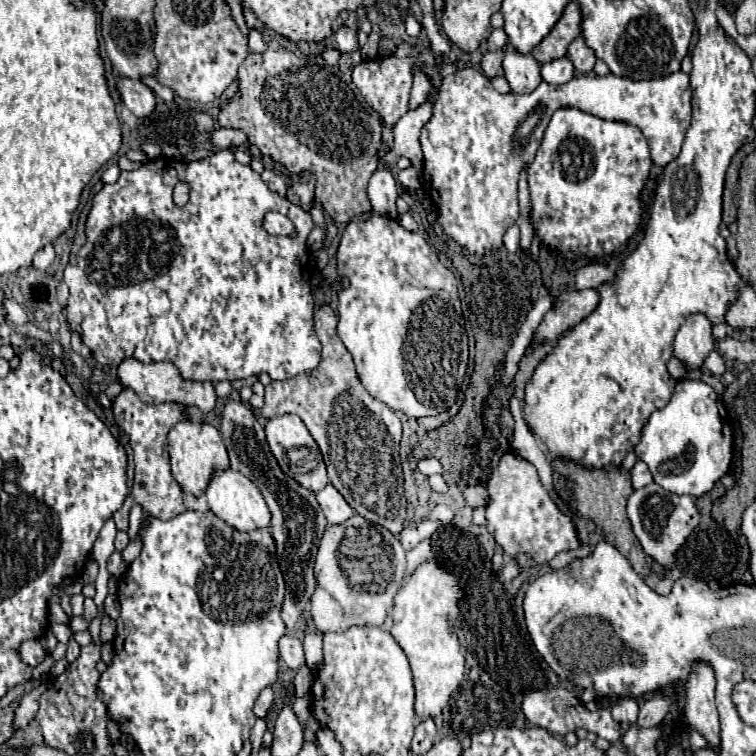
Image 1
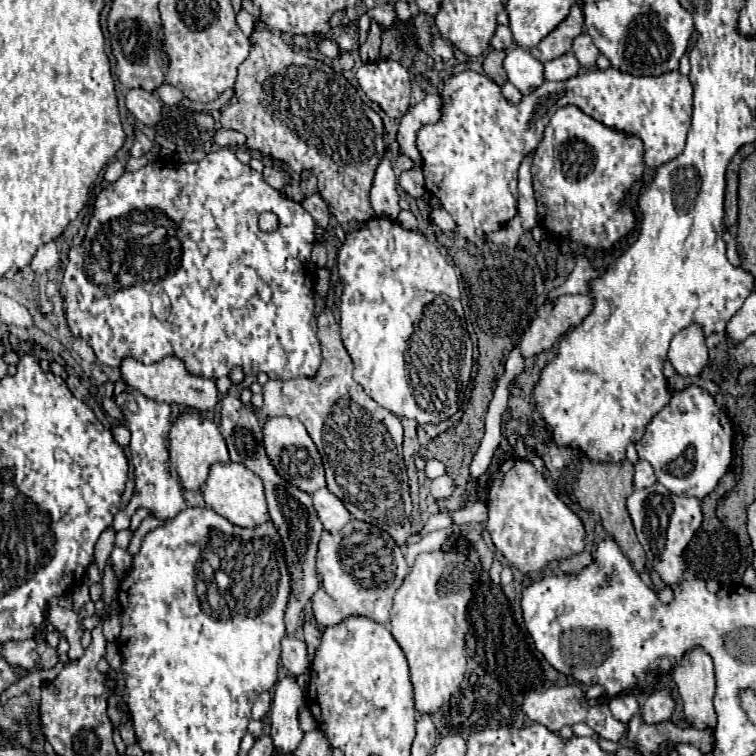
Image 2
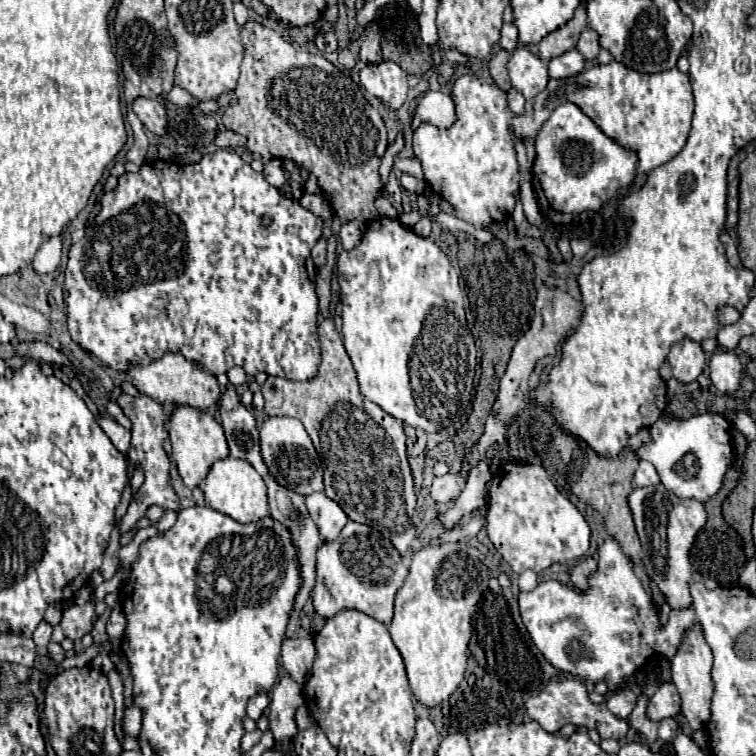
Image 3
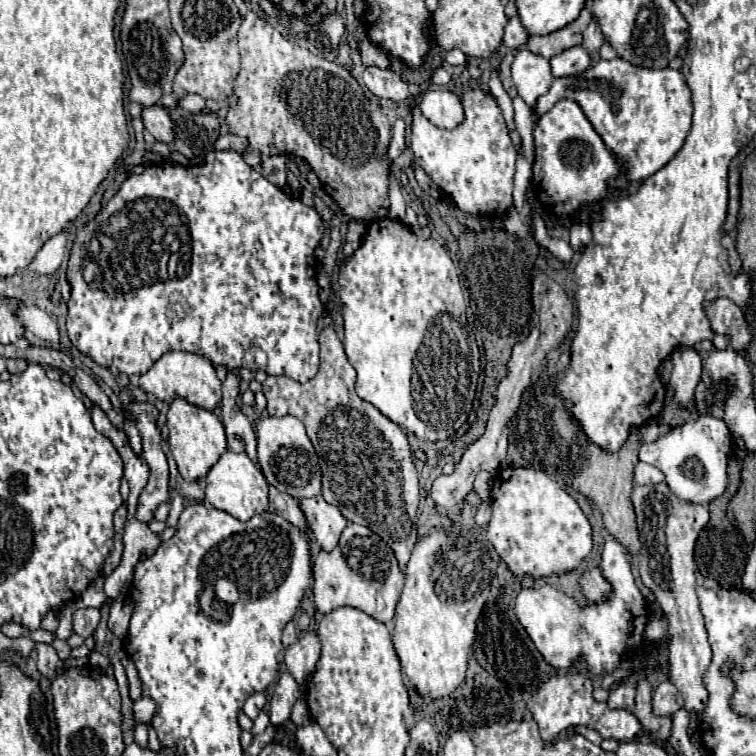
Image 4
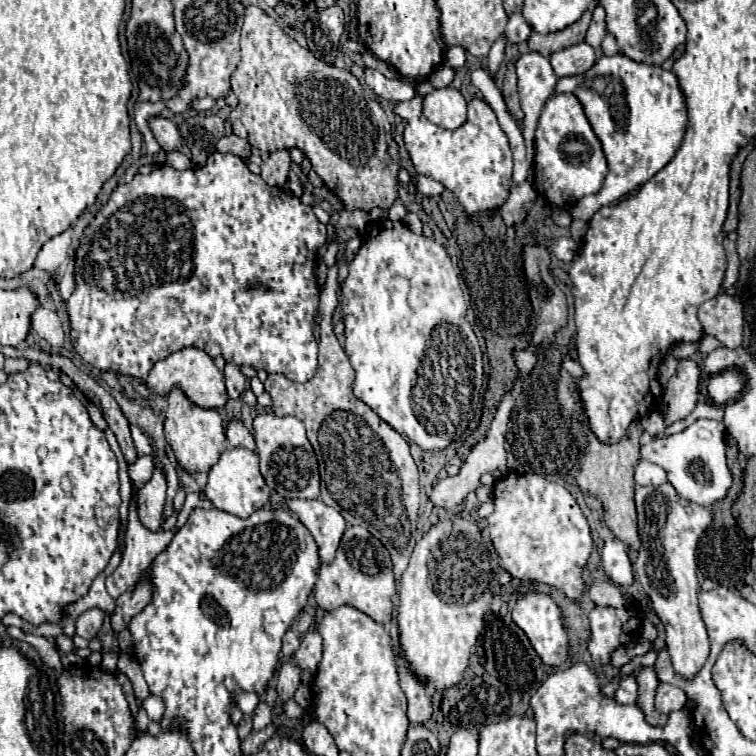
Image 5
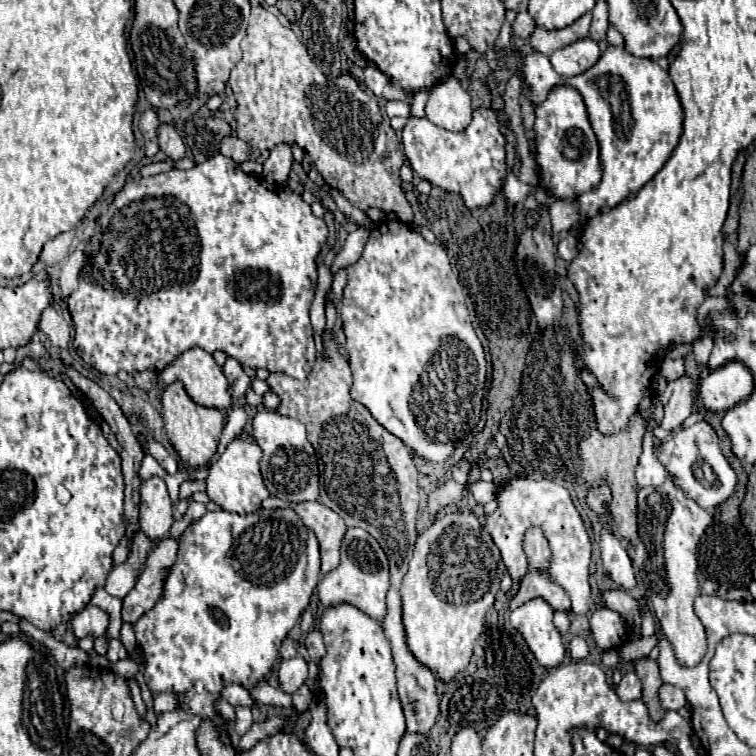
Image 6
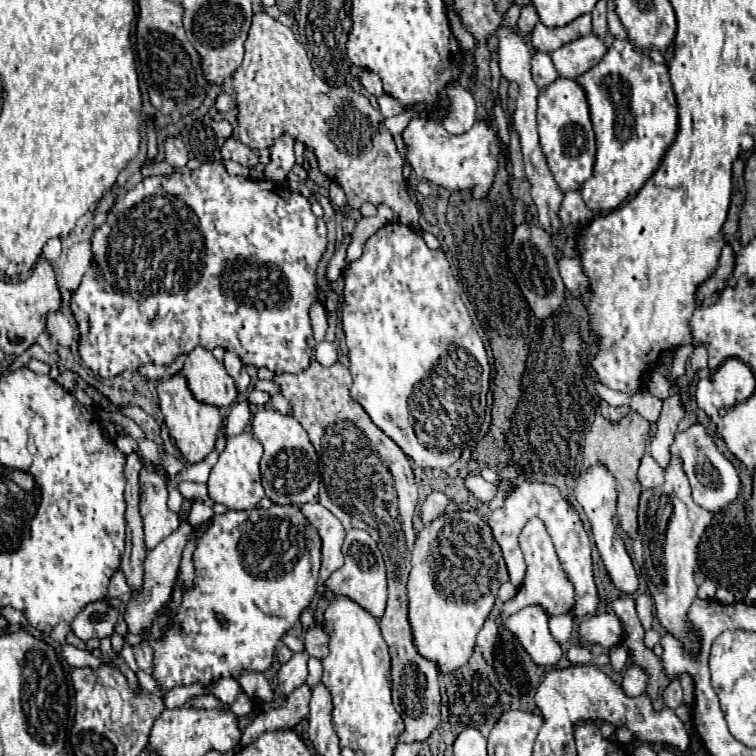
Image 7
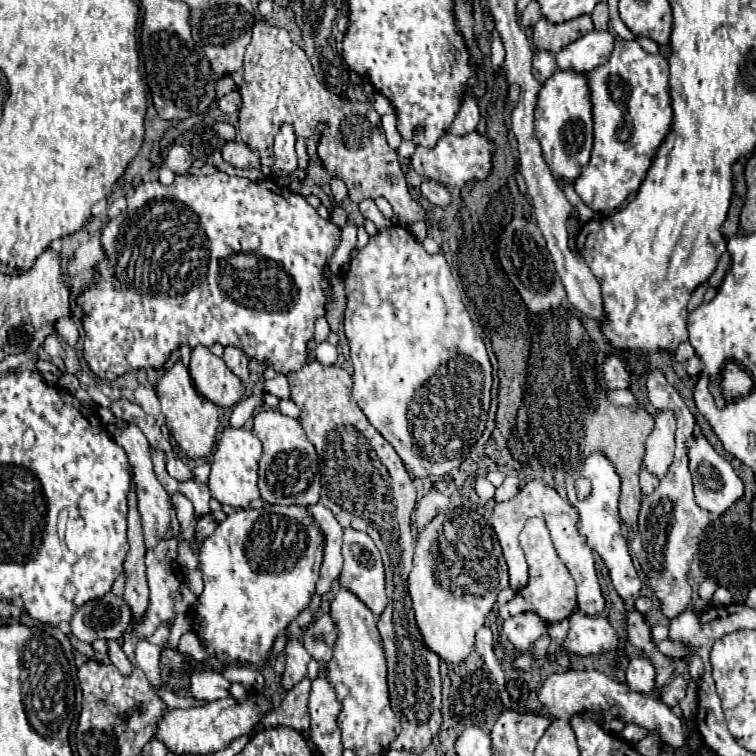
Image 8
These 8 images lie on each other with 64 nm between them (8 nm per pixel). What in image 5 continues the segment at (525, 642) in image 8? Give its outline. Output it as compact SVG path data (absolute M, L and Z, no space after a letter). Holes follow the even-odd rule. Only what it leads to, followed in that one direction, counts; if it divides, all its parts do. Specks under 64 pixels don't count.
M534 592L534 594L522 596L512 610L512 620L518 628L522 628L526 632L530 644L534 646L536 654L542 658L542 662L546 666L564 664L564 660L568 658L568 638L566 638L566 632L564 632L564 626L562 626L560 608L552 598L548 598L548 594Z

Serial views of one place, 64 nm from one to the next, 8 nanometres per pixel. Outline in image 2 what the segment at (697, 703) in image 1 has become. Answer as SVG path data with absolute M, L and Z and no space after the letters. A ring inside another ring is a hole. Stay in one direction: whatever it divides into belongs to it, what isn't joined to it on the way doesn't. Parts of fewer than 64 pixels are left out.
M694 646L690 648L682 660L674 666L672 670L672 678L676 682L676 688L680 692L680 698L684 702L684 716L688 720L690 726L700 728L700 730L714 730L716 726L716 712L712 706L712 698L714 698L714 668L712 668L712 658L708 656L708 652L702 646Z

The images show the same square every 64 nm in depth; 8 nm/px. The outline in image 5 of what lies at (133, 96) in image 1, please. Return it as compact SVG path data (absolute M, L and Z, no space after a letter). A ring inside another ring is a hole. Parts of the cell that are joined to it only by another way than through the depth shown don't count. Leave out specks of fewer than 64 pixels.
M160 116L152 118L150 128L152 128L152 134L154 134L154 138L158 140L158 144L162 146L164 152L180 152L182 150L180 132L170 120L160 118Z

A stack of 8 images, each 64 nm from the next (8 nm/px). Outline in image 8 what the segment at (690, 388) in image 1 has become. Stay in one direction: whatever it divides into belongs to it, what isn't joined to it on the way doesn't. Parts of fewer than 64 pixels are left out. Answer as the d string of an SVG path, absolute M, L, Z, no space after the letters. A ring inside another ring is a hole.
M704 436L692 438L688 440L688 458L690 458L690 472L692 472L692 480L694 480L694 494L696 494L696 502L702 510L712 512L716 516L722 516L726 510L730 510L730 506L742 498L744 494L744 484L742 480L736 476L734 468L706 442Z

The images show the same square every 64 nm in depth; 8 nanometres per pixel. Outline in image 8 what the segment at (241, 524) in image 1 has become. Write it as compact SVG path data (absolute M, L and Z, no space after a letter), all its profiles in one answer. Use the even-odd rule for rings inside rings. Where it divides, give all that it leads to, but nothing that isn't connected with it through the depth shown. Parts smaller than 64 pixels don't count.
M246 426L224 428L216 444L216 450L212 454L212 470L210 470L210 482L208 482L212 498L216 498L220 504L228 504L234 508L248 506L250 500L260 498L260 492L256 486L260 454L262 454L262 444L250 428Z

